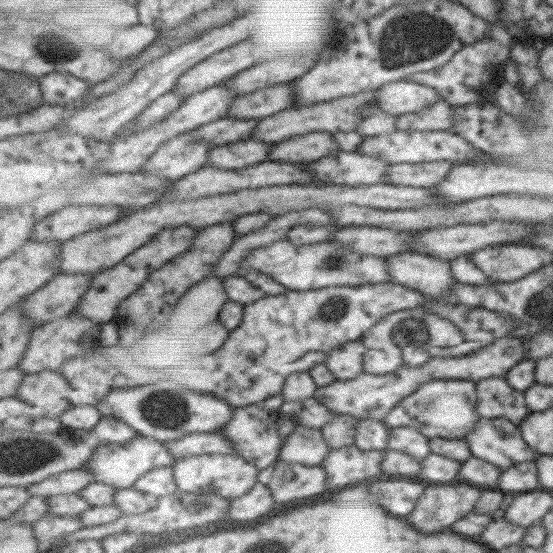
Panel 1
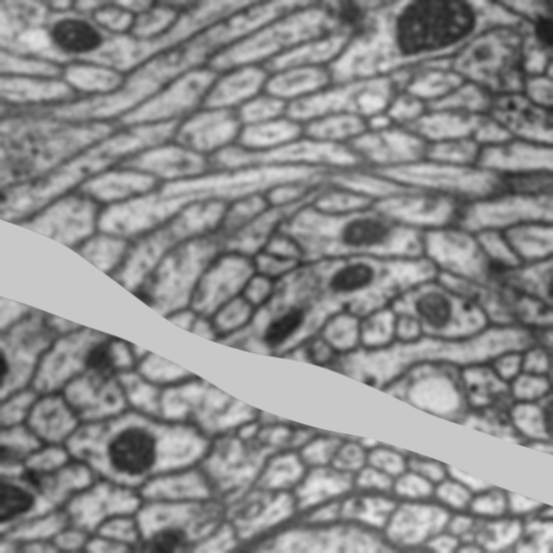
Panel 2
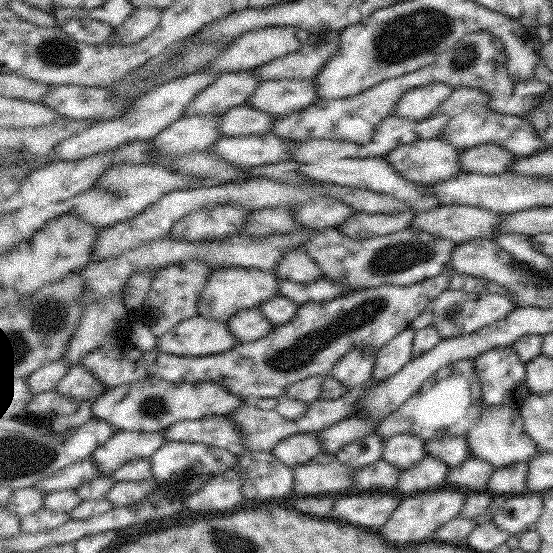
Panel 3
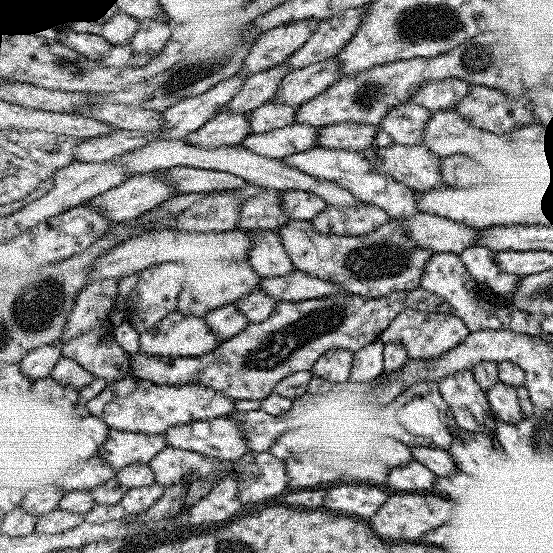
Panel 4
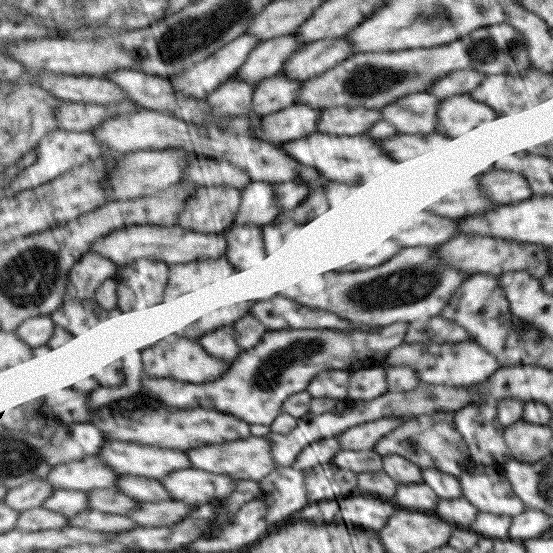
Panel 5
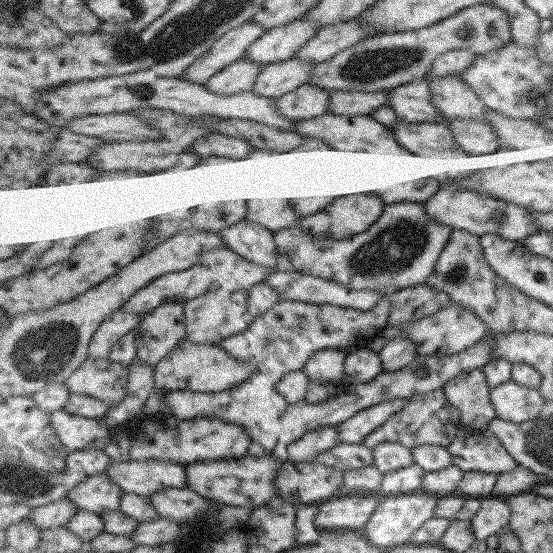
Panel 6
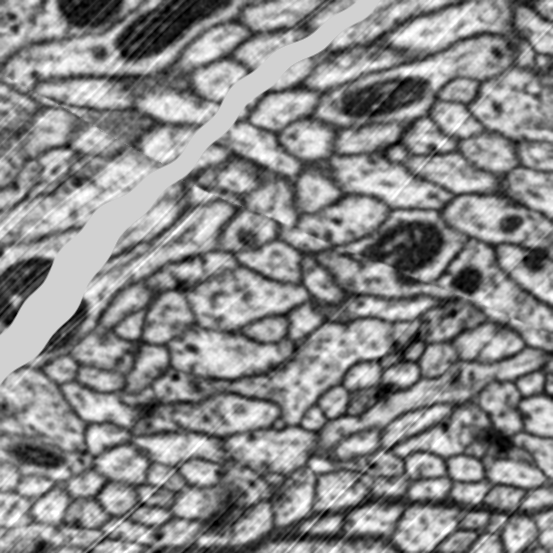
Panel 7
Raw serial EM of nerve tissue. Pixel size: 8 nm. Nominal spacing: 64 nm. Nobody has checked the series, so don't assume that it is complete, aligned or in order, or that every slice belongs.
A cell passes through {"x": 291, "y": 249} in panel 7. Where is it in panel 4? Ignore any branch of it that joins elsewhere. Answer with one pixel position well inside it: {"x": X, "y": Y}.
{"x": 270, "y": 257}

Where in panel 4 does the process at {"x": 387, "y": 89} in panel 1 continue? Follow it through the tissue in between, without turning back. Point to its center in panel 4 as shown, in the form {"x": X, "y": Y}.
{"x": 436, "y": 96}

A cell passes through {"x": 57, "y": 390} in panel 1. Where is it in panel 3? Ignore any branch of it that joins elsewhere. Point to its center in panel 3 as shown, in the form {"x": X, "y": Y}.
{"x": 80, "y": 384}

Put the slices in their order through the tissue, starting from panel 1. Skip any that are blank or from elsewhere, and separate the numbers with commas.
1, 2, 3, 4, 5, 6, 7

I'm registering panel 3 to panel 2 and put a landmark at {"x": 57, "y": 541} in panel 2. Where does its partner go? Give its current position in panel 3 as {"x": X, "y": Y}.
{"x": 76, "y": 494}

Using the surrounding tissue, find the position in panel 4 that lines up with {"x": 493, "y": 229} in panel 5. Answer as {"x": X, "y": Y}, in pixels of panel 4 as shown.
{"x": 459, "y": 209}

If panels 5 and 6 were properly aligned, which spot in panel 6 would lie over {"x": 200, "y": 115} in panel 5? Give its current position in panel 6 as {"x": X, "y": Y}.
{"x": 194, "y": 102}

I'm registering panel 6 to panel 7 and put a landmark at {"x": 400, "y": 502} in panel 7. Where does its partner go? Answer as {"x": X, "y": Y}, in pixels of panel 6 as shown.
{"x": 368, "y": 494}

